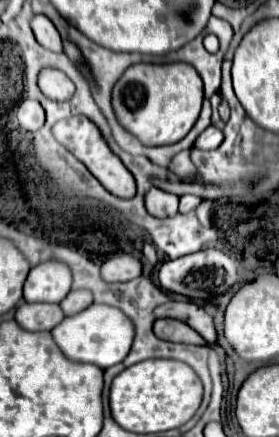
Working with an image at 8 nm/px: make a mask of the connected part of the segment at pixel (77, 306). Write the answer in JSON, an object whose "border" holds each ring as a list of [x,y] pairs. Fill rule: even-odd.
{"border":[[[72,290],[62,302],[60,308],[64,316],[74,316],[92,304],[92,294],[88,290]]]}

